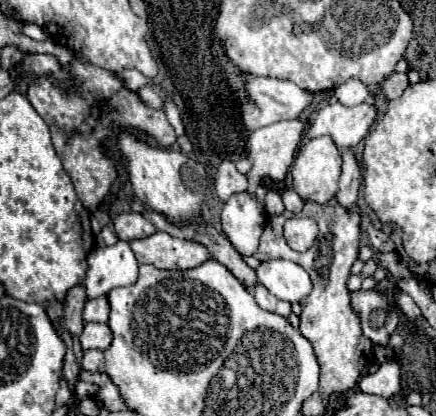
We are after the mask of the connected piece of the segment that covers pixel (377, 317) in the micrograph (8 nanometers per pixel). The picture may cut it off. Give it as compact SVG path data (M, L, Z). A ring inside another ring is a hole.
M375 289L351 293L351 307L361 319L363 335L371 339L373 345L385 347L397 329L397 309L389 305L389 301Z

